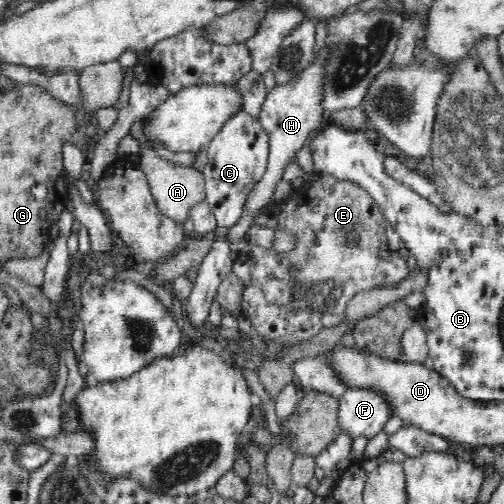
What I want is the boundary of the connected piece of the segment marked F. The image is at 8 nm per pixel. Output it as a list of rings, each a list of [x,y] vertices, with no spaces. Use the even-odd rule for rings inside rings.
[[[348,387],[339,401],[340,427],[352,438],[373,437],[384,430],[386,422],[394,416],[392,401],[372,387]]]

